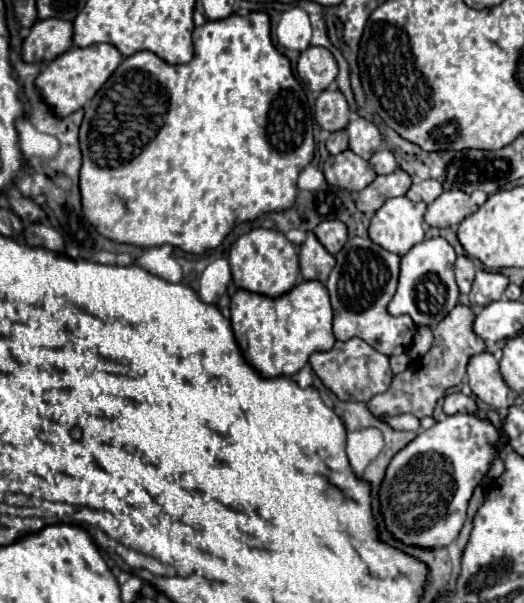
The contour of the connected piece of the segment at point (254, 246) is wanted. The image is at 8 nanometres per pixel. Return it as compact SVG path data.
M254 228L248 234L240 236L228 254L228 262L232 268L232 280L238 288L264 294L264 296L282 296L300 280L300 266L298 266L298 252L296 246L278 230Z

